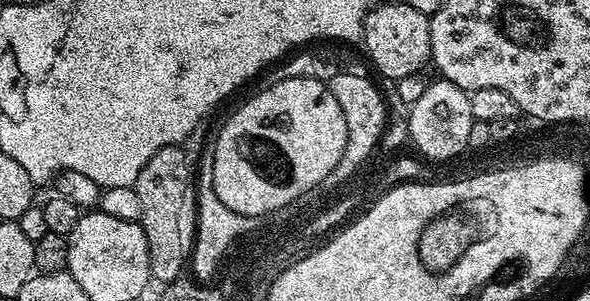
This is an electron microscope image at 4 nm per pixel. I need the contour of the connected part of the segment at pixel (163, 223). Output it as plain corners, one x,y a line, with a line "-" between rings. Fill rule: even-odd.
171,146
156,150
133,184
140,200
138,220
148,242
150,274
155,281
171,282
181,277
187,271
194,250
194,230
198,222
196,176
192,171
191,157
190,160
186,157
184,149

